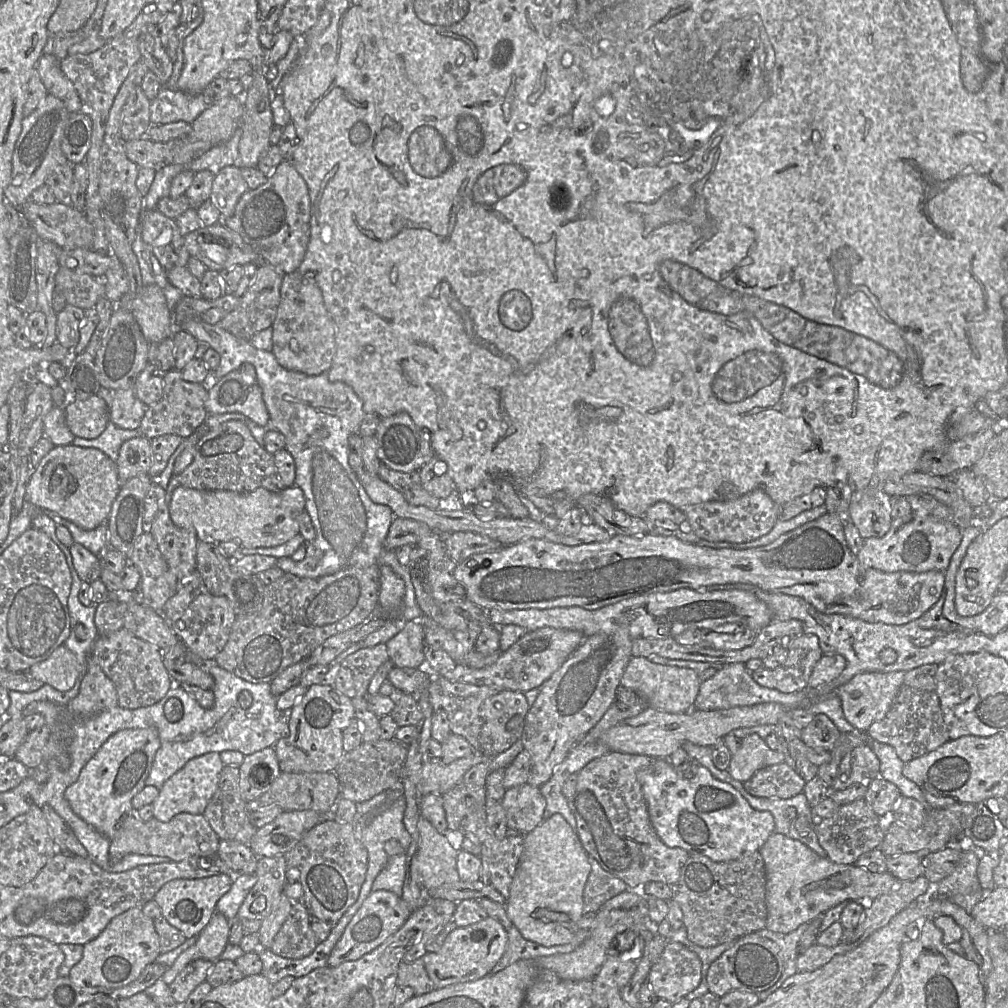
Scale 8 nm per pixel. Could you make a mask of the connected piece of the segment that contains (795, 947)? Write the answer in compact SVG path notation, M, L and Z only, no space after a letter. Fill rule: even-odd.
M804 923L789 934L772 932L765 927L756 932L759 935L772 940L779 946L783 960L783 970L780 978L773 986L758 993L759 1002L765 1000L771 993L777 990L787 978L798 972L796 960L799 955L799 942L807 928L808 923Z

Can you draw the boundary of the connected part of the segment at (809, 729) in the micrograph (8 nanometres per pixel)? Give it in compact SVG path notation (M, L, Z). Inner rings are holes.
M816 714L813 720L802 730L801 739L814 749L831 751L841 732L825 714Z

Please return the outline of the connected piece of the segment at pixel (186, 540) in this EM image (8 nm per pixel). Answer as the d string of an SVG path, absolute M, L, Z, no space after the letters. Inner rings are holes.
M173 475L167 486L165 497L158 501L158 510L149 532L169 569L181 581L196 569L197 536L194 532L176 526L170 518L169 504L172 492L180 486L178 475Z

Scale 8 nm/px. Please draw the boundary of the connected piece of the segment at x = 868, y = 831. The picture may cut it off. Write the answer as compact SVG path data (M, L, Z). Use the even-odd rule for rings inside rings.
M859 798L838 806L830 817L822 819L815 826L815 832L819 844L831 861L837 864L854 864L862 854L880 847L886 823L892 822L877 816L867 802Z

